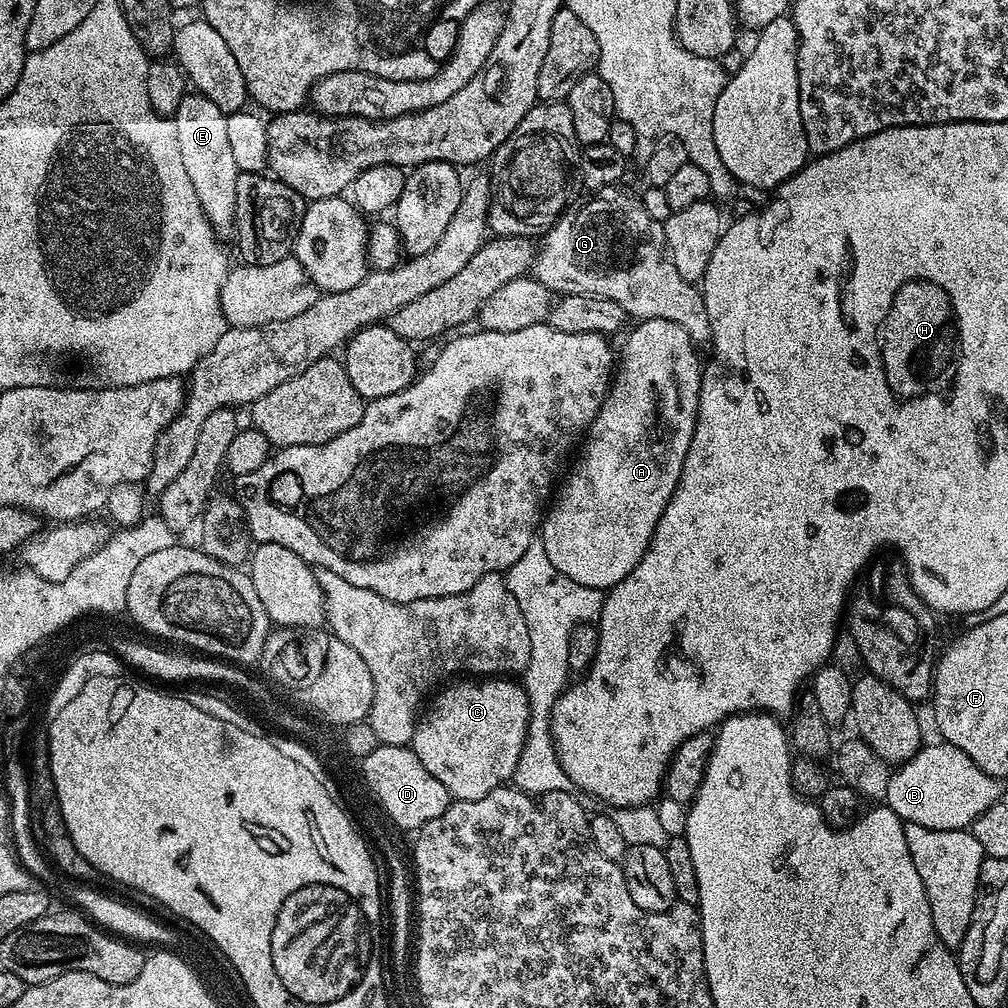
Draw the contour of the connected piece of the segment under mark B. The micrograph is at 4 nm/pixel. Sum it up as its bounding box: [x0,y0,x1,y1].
[885,740,1001,830]

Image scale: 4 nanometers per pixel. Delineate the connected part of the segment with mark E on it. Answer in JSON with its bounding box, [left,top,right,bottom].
[174,94,241,237]

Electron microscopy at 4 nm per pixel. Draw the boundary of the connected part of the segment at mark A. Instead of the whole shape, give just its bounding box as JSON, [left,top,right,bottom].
[542,319,702,590]

